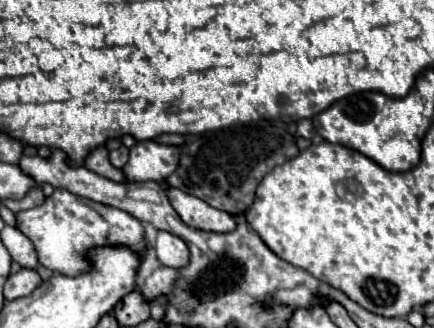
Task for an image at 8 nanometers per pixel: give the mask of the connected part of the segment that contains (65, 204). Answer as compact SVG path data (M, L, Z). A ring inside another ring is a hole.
M57 188L41 206L19 212L17 222L17 228L33 242L39 262L65 276L89 272L93 268L89 250L97 246L127 246L131 252L139 254L141 260L147 254L145 228L137 218L117 208L71 194L65 188Z

